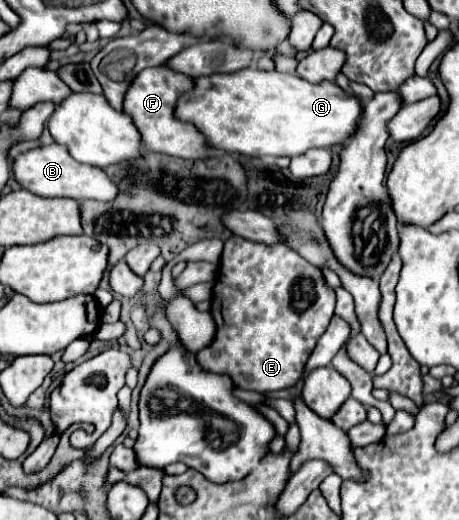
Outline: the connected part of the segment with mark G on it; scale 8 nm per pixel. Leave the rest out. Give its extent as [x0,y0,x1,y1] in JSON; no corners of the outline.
[175,68,361,156]

